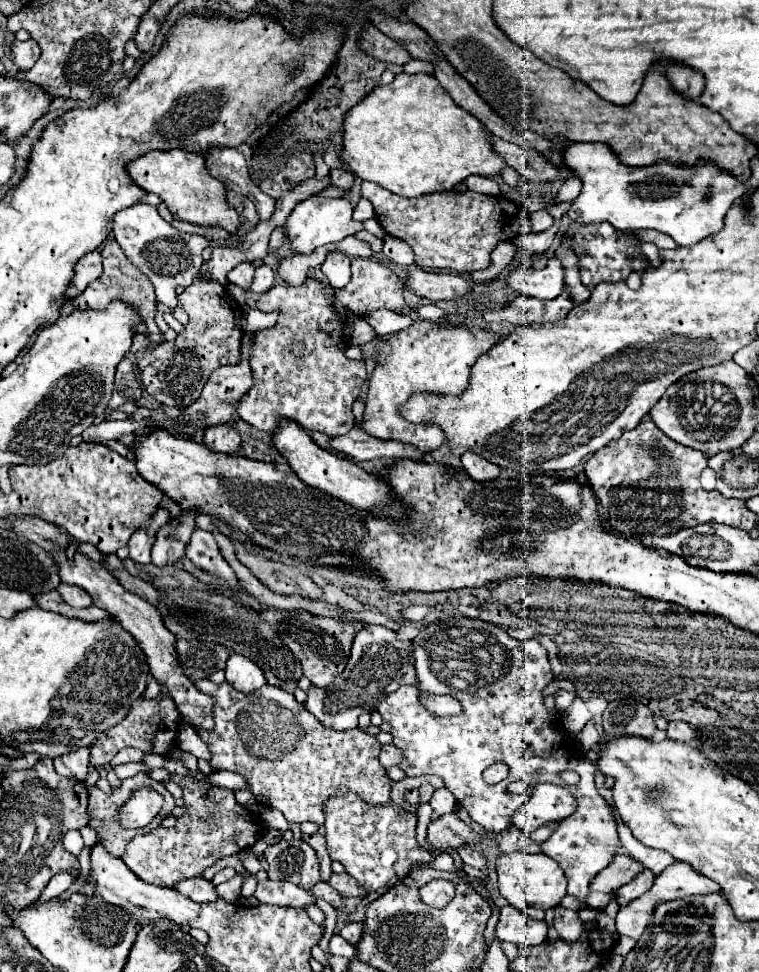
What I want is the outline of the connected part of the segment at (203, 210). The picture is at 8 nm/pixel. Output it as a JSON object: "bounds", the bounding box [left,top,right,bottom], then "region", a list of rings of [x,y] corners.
{"bounds":[126,150,240,232],"region":[[[166,150],[166,152],[148,152],[138,160],[126,164],[128,176],[144,192],[154,192],[168,206],[174,218],[186,220],[198,226],[222,226],[228,232],[236,232],[240,218],[236,210],[230,210],[226,204],[226,188],[220,180],[208,174],[204,156],[186,152],[186,150]]]}

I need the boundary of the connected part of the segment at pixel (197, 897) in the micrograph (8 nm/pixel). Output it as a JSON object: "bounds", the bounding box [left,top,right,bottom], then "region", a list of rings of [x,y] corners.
{"bounds":[176,878,218,902],"region":[[[188,878],[176,886],[176,890],[184,896],[188,896],[194,902],[214,902],[218,896],[214,896],[214,884],[204,878]]]}

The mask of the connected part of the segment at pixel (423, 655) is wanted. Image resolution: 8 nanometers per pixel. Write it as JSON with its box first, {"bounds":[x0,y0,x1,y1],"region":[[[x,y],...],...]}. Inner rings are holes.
{"bounds":[378,618,574,832],"region":[[[460,618],[460,620],[450,620],[450,622],[434,622],[434,624],[428,624],[426,628],[420,630],[420,634],[414,638],[412,642],[412,648],[414,648],[414,668],[416,668],[416,678],[418,682],[412,684],[412,686],[400,686],[396,692],[388,694],[384,700],[380,700],[378,704],[378,712],[380,716],[390,724],[390,734],[394,736],[392,744],[404,754],[404,760],[400,764],[400,768],[404,770],[406,776],[424,776],[424,774],[434,774],[434,776],[440,776],[444,782],[446,782],[446,788],[456,796],[456,800],[468,810],[470,818],[474,822],[478,822],[482,828],[486,828],[488,832],[502,832],[504,828],[510,826],[510,820],[514,816],[514,812],[530,798],[528,794],[510,794],[506,788],[506,780],[504,784],[496,784],[496,786],[488,786],[484,780],[482,780],[482,772],[484,768],[488,768],[490,764],[494,762],[504,762],[510,766],[510,770],[532,770],[532,768],[526,768],[526,760],[534,758],[534,752],[536,754],[544,754],[544,752],[554,752],[554,756],[558,756],[558,752],[566,752],[566,756],[574,756],[570,750],[566,748],[560,748],[560,746],[566,746],[566,734],[564,732],[546,732],[546,730],[552,730],[554,728],[554,722],[556,722],[556,716],[552,710],[548,710],[544,706],[544,688],[550,686],[554,682],[554,674],[552,674],[552,668],[550,668],[550,662],[548,662],[548,652],[546,648],[542,648],[542,644],[538,640],[516,640],[512,636],[506,634],[506,630],[502,630],[500,626],[496,624],[488,624],[488,622],[482,622],[482,620],[474,620],[474,618]],[[422,692],[428,692],[428,694],[450,694],[454,698],[458,698],[458,702],[462,702],[462,714],[460,716],[454,716],[454,718],[436,718],[434,714],[428,714],[428,710],[422,706],[420,702],[420,694]]]}

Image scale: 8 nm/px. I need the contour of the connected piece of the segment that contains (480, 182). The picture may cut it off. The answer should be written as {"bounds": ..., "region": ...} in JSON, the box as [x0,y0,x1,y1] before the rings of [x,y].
{"bounds":[464,176,500,194],"region":[[[468,176],[464,180],[464,184],[468,186],[468,190],[480,192],[480,194],[500,194],[498,182],[494,178],[486,178],[486,176]]]}

